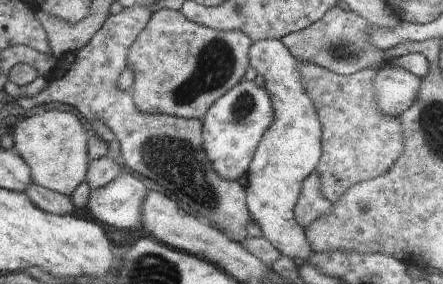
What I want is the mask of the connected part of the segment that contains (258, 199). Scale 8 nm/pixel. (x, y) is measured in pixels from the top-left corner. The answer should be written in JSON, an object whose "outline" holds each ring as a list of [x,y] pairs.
{"outline":[[[279,39],[260,40],[251,46],[251,66],[258,75],[264,78],[264,89],[268,91],[274,105],[274,115],[280,115],[276,119],[276,127],[268,131],[268,139],[260,143],[260,151],[256,151],[256,163],[252,163],[252,171],[247,171],[246,182],[247,204],[251,208],[252,219],[263,231],[263,236],[273,244],[284,257],[301,259],[305,261],[311,255],[310,241],[305,231],[296,223],[293,209],[299,198],[302,182],[312,171],[315,171],[321,156],[321,123],[318,111],[312,103],[312,97],[304,89],[304,81],[300,75],[299,63],[295,56]]]}

